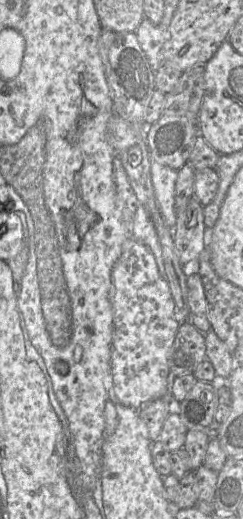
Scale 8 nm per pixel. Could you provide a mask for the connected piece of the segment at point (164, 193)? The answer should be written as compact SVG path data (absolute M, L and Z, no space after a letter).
M153 158L150 165L151 180L155 197L167 225L174 228L177 212L174 207L175 184L177 170L165 166Z

